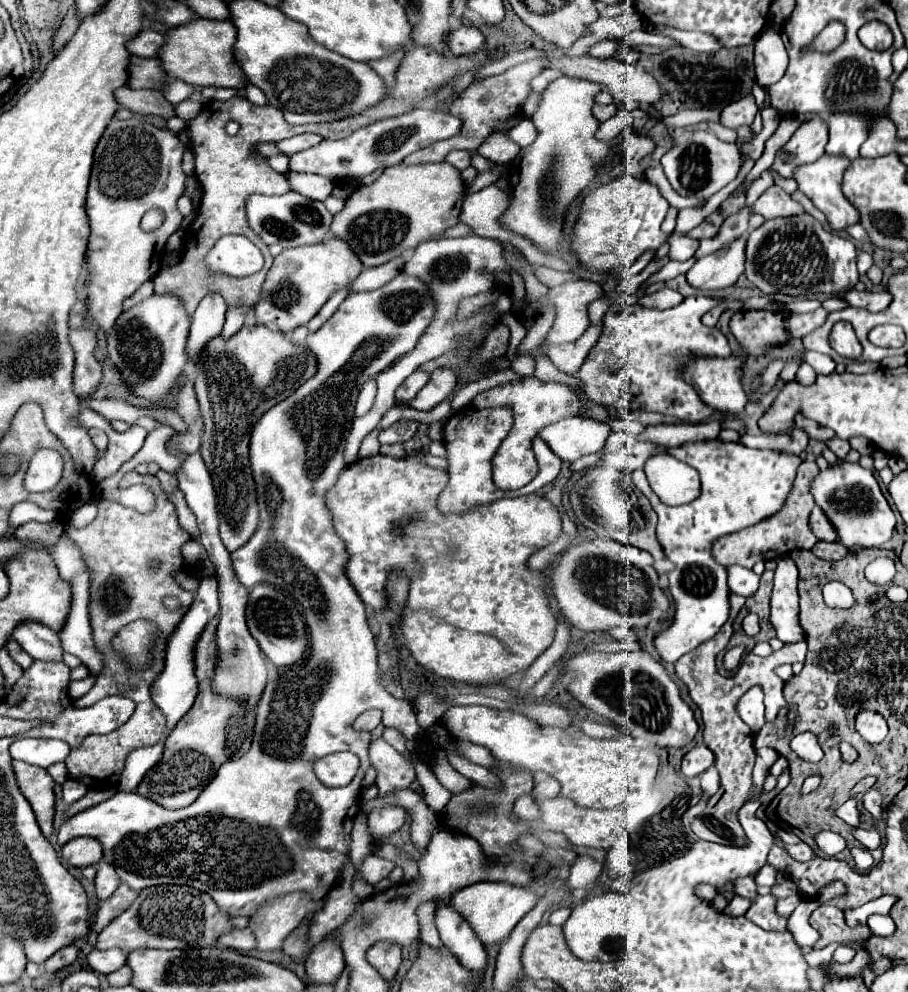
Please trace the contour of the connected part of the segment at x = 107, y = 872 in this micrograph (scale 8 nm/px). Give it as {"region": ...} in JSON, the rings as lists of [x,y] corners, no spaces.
{"region":[[[101,860],[97,876],[95,876],[95,894],[97,894],[97,900],[109,898],[115,892],[117,886],[119,886],[119,878],[117,878],[115,870],[107,862]]]}

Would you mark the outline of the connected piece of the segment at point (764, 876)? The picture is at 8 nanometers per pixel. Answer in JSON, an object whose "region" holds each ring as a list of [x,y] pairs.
{"region":[[[763,866],[763,868],[759,870],[759,876],[755,878],[755,882],[771,888],[771,886],[775,886],[775,876],[777,876],[777,872],[775,872],[771,866]]]}

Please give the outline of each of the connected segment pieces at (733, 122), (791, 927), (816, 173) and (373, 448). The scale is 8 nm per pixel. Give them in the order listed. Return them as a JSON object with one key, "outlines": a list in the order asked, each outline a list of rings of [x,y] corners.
{"outlines":[[[[745,96],[745,98],[729,104],[727,108],[723,108],[723,112],[719,116],[719,124],[725,128],[733,128],[733,130],[737,130],[739,126],[751,126],[757,110],[759,108],[755,104],[755,98]]],[[[805,900],[795,910],[795,916],[789,918],[787,930],[793,934],[795,942],[800,947],[812,947],[820,938],[819,932],[815,932],[815,928],[807,922],[809,920],[809,912],[813,912],[815,908],[817,908],[815,900]]],[[[825,154],[817,162],[805,164],[801,168],[797,168],[797,172],[795,172],[795,180],[799,184],[799,190],[815,204],[815,208],[819,208],[825,214],[833,232],[843,232],[849,226],[861,222],[859,220],[861,216],[857,216],[857,208],[853,208],[853,204],[841,192],[841,180],[843,180],[845,168],[849,168],[849,164],[851,162],[845,156],[827,156]]],[[[375,428],[364,438],[359,449],[359,456],[361,458],[365,458],[379,453],[380,443],[378,441],[378,435],[381,430],[382,429],[380,429],[379,431],[379,428]]]]}

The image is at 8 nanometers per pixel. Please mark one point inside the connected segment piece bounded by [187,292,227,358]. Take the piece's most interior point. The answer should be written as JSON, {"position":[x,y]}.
{"position":[208,319]}

